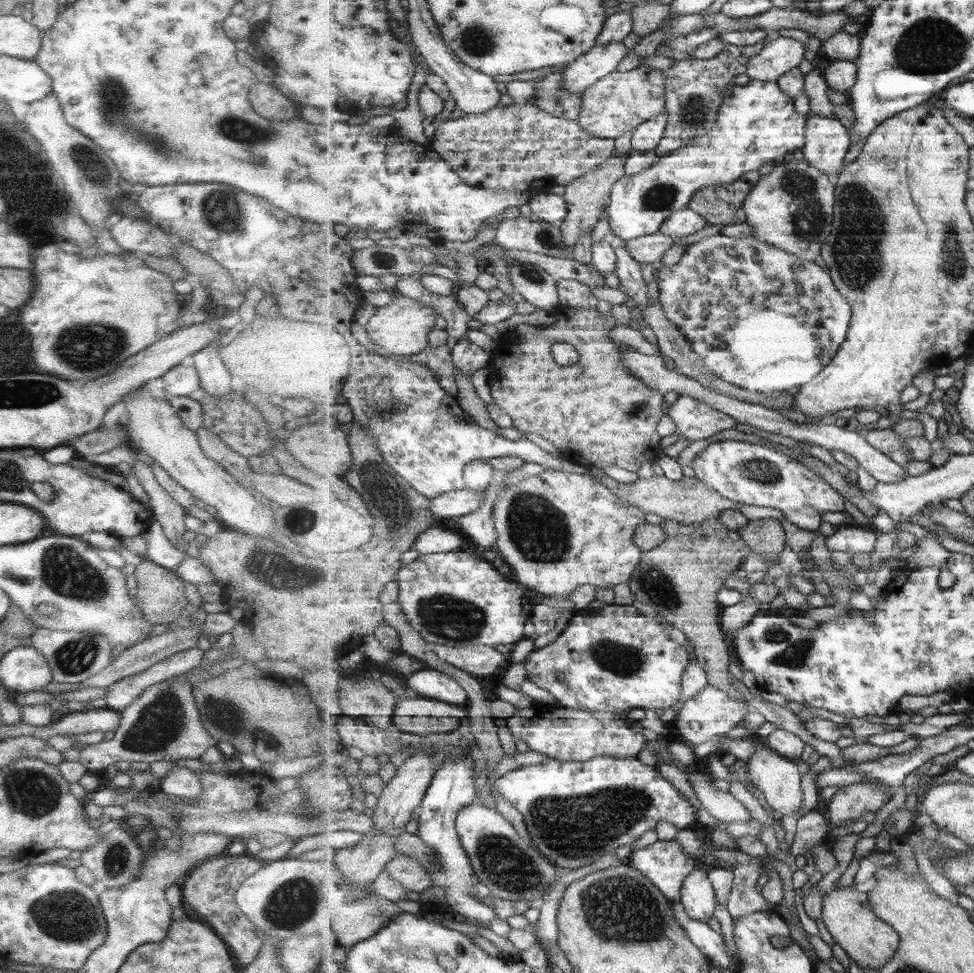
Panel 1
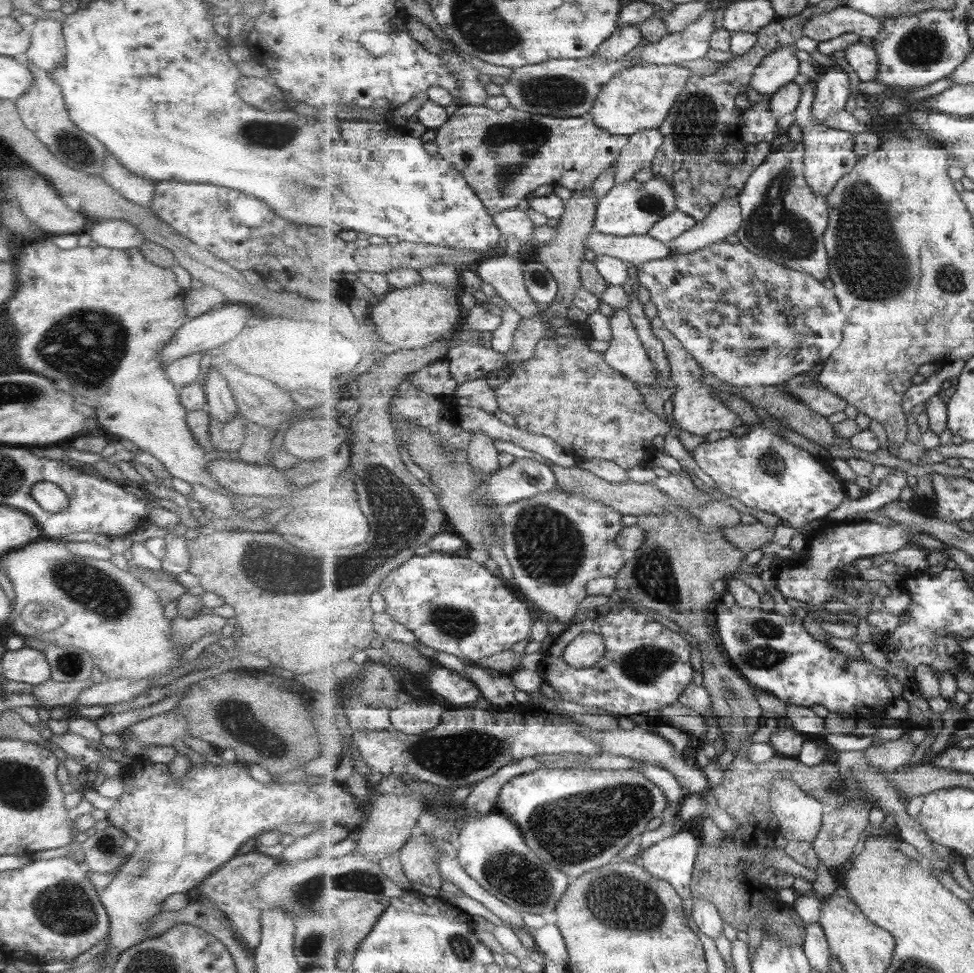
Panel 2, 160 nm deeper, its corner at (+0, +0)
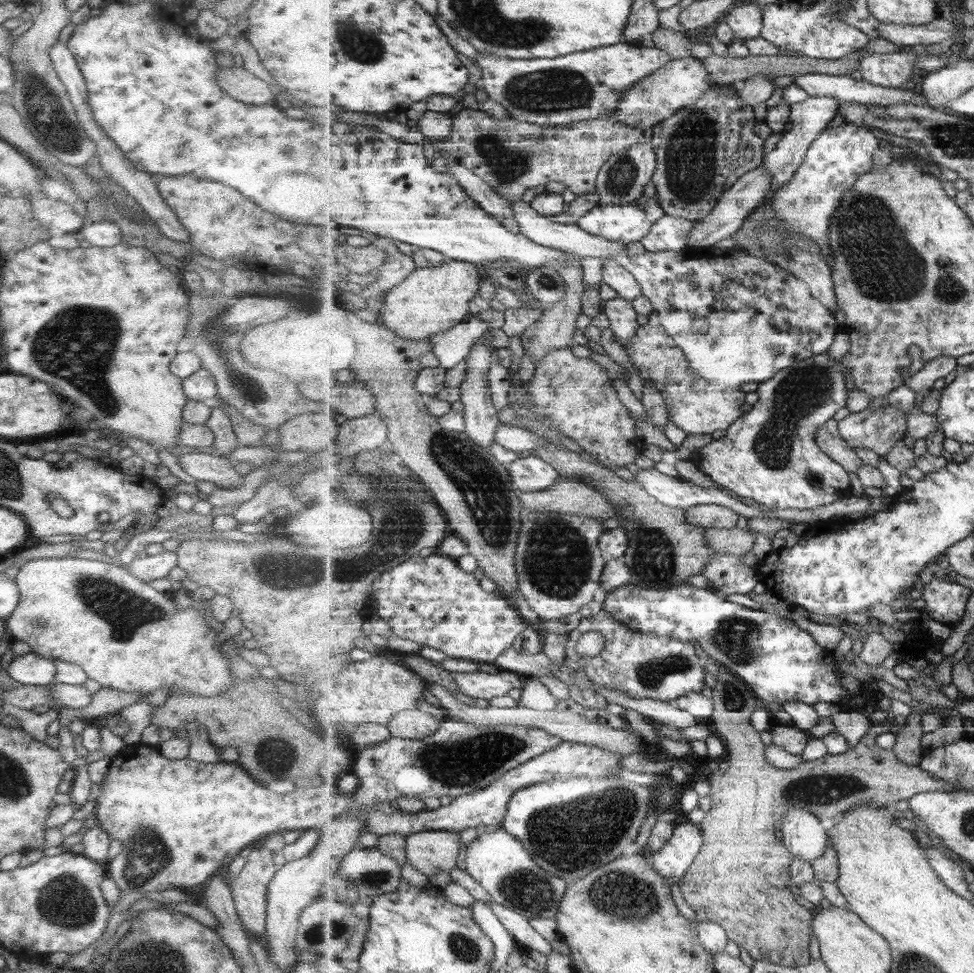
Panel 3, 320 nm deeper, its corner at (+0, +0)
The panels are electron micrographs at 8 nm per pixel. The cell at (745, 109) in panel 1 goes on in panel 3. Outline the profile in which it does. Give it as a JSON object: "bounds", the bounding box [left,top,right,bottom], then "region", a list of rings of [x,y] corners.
{"bounds":[575,196,667,243],"region":[[[642,196],[631,204],[618,204],[617,206],[598,205],[586,212],[575,224],[593,236],[603,237],[613,242],[623,243],[639,242],[652,232],[653,226],[665,217],[667,213],[661,208],[658,197]]]}

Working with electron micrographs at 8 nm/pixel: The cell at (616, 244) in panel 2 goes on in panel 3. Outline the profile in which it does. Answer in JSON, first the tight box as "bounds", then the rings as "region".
{"bounds":[510,199,626,259],"region":[[[522,199],[510,200],[510,205],[513,211],[515,211],[515,220],[520,228],[520,233],[523,233],[527,238],[531,238],[533,242],[545,246],[545,248],[555,248],[555,250],[561,250],[563,252],[569,252],[575,254],[579,258],[603,258],[612,259],[613,256],[621,254],[626,251],[626,245],[619,242],[613,242],[603,237],[593,236],[577,224],[557,224],[553,222],[551,218],[541,216],[539,212],[531,206],[530,202],[525,202]]]}

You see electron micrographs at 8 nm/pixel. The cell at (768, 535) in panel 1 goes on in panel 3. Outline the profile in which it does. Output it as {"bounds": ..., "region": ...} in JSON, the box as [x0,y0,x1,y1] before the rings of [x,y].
{"bounds":[704,528,756,558],"region":[[[708,528],[704,532],[708,547],[717,553],[732,554],[743,558],[755,546],[756,532],[744,528]]]}

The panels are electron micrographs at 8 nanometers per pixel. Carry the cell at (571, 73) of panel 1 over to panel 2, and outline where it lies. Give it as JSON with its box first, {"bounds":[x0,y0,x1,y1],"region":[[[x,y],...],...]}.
{"bounds":[594,25,644,61],"region":[[[623,25],[613,33],[613,36],[600,46],[594,54],[600,61],[622,59],[631,50],[636,49],[644,36],[640,25]]]}

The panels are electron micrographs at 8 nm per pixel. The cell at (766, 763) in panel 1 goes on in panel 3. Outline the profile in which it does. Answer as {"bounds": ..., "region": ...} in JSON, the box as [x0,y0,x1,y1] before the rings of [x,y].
{"bounds":[782,808,828,863],"region":[[[790,808],[782,818],[782,842],[796,857],[815,863],[828,852],[828,823],[804,808]]]}

